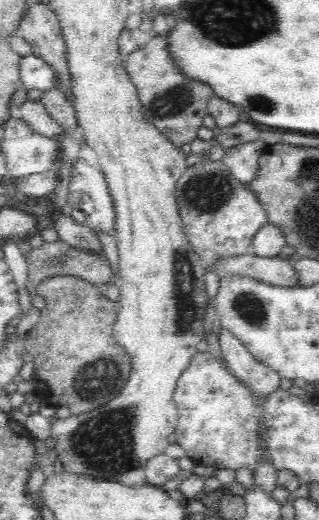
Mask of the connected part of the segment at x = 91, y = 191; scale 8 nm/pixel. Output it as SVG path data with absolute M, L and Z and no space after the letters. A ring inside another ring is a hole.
M78 157L70 168L70 177L66 205L75 210L73 218L94 233L100 231L115 236L114 204L103 172ZM82 197L89 197L92 201L92 213L89 215L77 211Z

